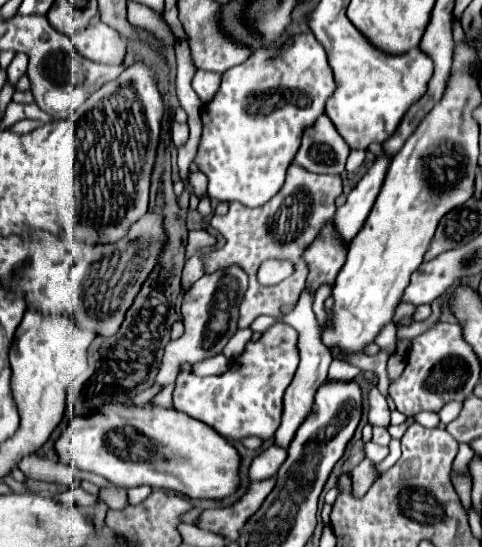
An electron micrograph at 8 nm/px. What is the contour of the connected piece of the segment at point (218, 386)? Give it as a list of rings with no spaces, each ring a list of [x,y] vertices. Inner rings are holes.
[[[274,323],[258,341],[248,343],[244,353],[232,361],[224,375],[198,377],[192,371],[184,371],[176,379],[174,409],[214,427],[226,439],[246,439],[248,435],[270,439],[282,415],[282,395],[290,385],[298,367],[296,331],[286,323]]]

